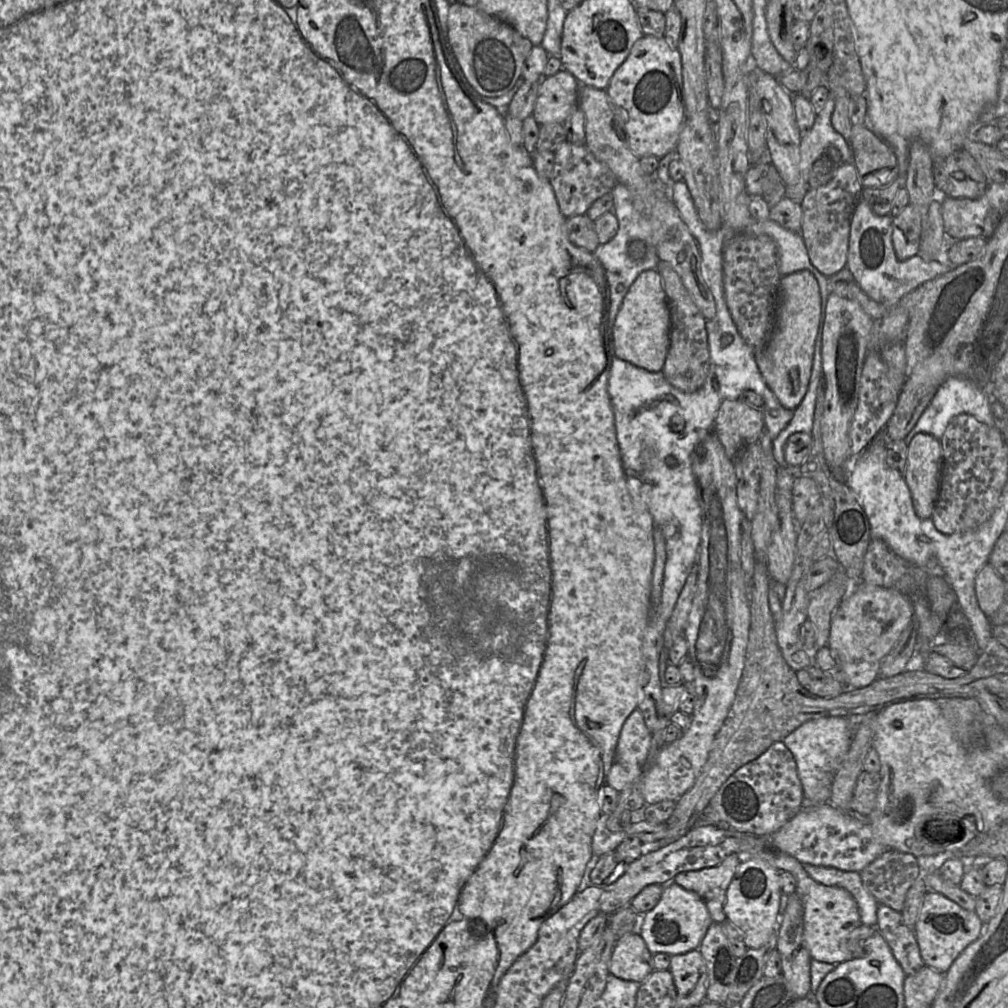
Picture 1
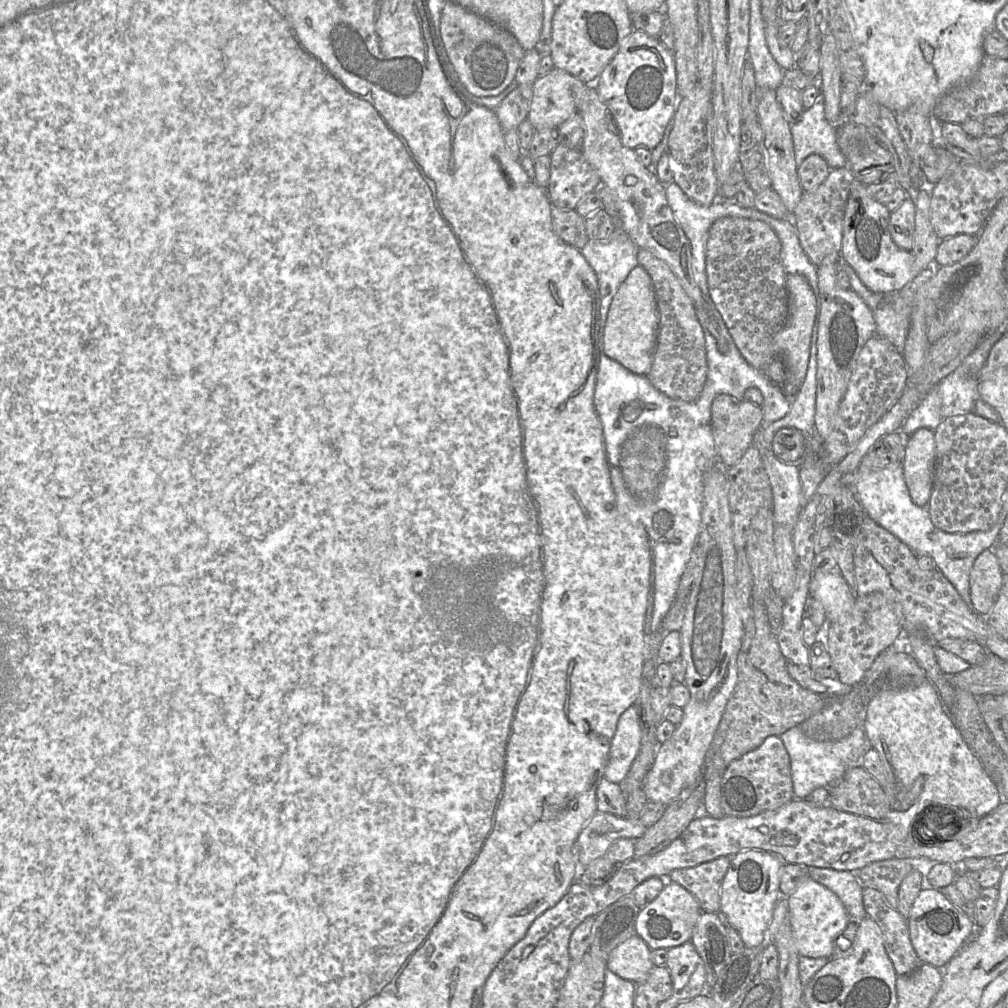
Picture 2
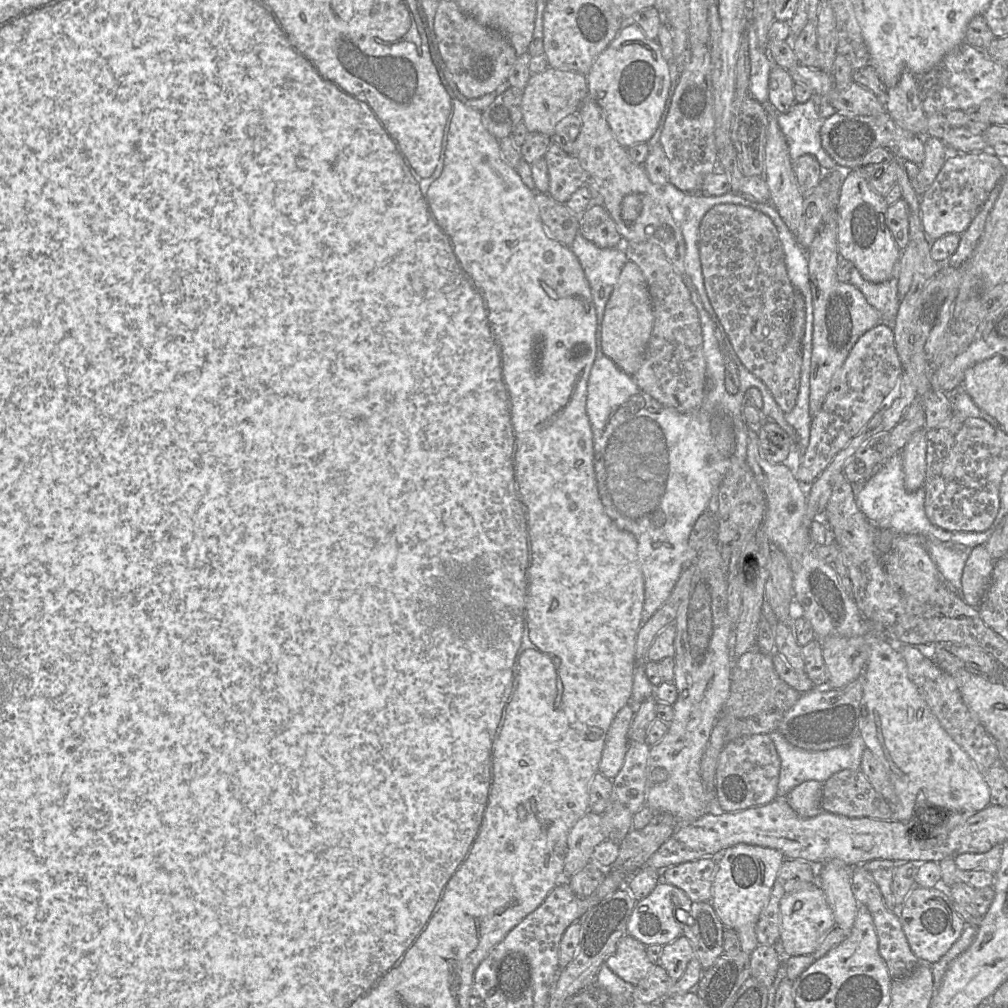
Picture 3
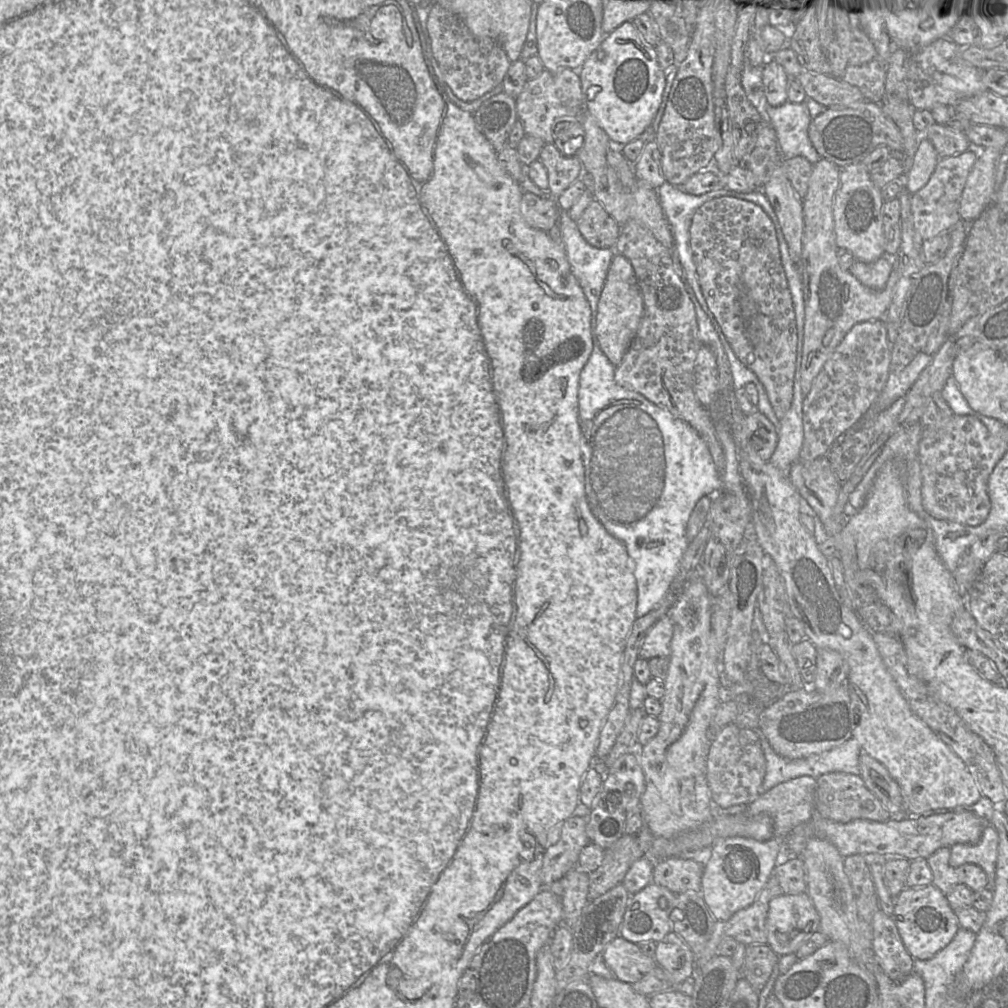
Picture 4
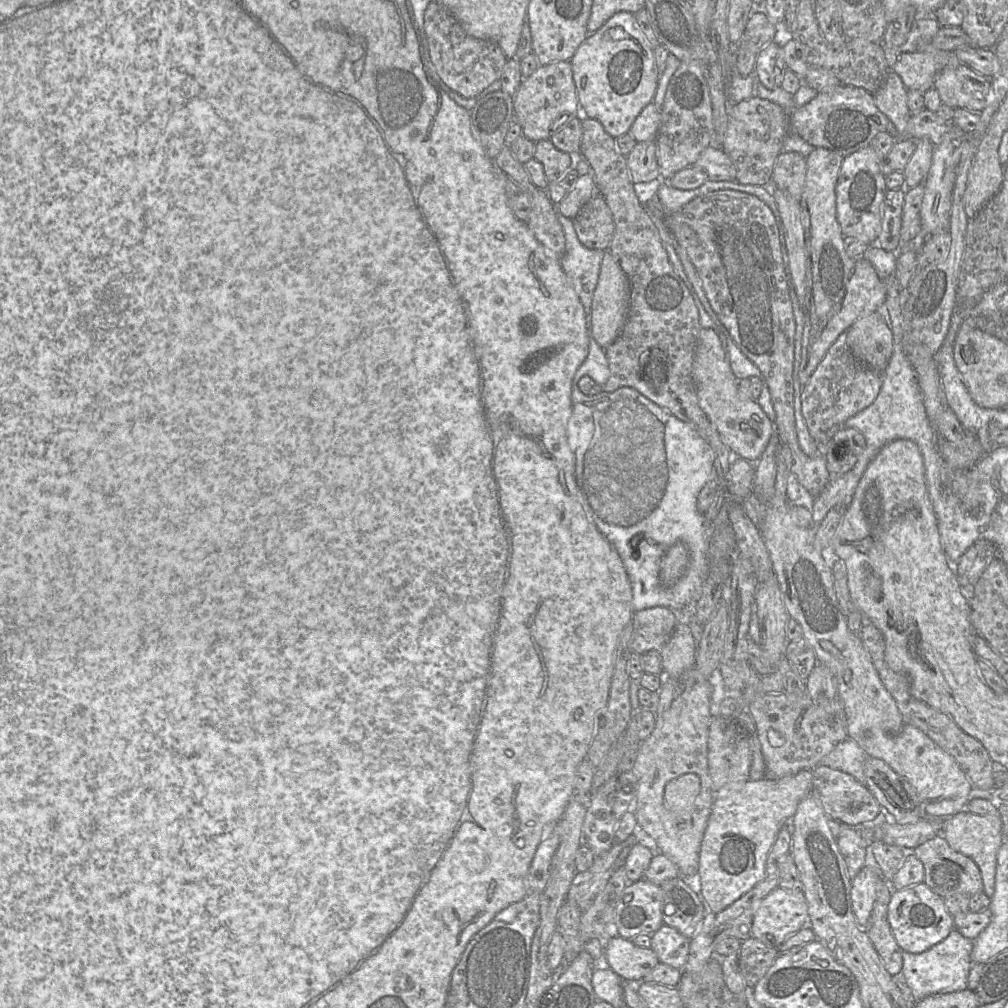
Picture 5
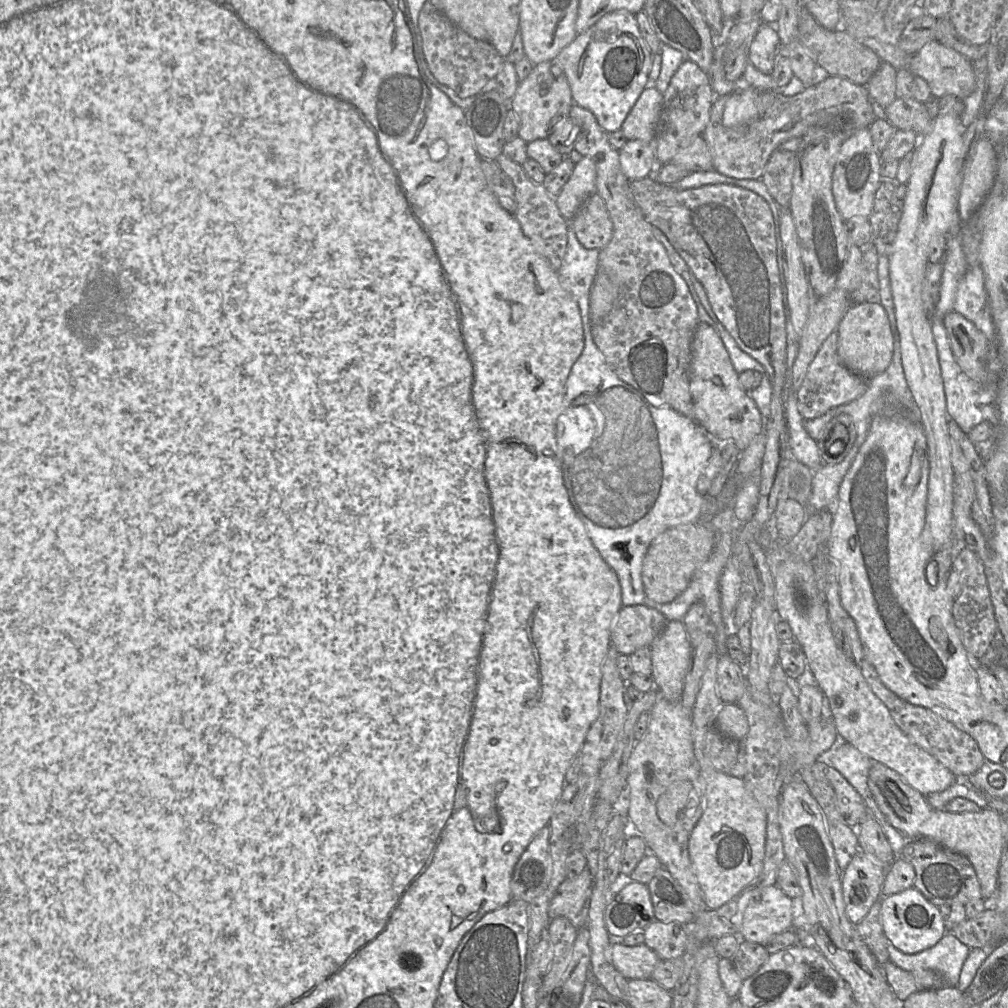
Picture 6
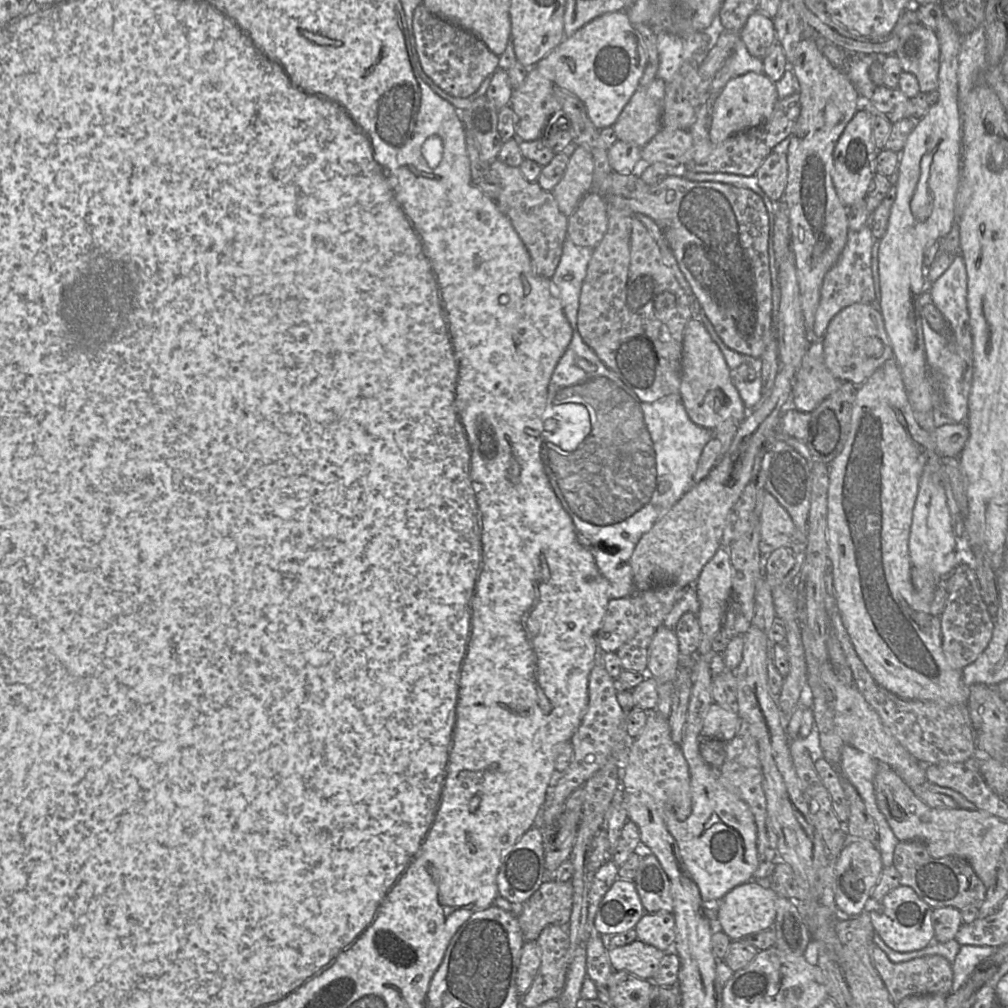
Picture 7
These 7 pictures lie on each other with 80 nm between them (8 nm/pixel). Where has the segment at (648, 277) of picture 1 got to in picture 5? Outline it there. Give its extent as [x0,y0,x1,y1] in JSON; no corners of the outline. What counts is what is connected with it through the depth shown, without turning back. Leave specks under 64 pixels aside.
[591,251,630,349]

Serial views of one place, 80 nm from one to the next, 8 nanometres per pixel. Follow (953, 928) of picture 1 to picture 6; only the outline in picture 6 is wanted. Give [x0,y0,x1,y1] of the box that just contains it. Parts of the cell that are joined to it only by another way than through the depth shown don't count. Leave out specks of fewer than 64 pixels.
[880,887,946,954]

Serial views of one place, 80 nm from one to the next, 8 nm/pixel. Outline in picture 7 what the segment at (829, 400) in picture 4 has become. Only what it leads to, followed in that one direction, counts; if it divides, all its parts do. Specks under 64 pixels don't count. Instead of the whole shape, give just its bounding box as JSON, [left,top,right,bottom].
[793,339,842,413]

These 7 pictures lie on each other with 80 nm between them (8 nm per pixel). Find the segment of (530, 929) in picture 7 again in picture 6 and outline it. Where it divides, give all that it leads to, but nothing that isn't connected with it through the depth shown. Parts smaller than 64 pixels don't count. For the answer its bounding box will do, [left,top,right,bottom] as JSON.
[549,869,592,929]

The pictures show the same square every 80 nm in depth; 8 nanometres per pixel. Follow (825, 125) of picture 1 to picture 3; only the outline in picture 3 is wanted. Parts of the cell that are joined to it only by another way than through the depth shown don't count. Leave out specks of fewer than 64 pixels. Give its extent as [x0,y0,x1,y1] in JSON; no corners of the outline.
[775,98,838,171]

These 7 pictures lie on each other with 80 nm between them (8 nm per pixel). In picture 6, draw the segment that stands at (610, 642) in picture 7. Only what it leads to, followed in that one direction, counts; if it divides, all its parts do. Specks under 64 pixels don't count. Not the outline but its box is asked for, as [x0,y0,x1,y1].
[611,605,669,655]

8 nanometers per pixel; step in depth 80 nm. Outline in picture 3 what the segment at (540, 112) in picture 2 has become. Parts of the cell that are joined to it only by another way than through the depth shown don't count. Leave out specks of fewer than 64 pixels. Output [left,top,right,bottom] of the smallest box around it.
[522,67,588,136]

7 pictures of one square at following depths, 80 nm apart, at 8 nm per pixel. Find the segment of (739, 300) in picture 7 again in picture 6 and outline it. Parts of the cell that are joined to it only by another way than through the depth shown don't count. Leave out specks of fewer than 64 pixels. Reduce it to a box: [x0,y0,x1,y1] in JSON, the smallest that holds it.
[630,177,787,394]

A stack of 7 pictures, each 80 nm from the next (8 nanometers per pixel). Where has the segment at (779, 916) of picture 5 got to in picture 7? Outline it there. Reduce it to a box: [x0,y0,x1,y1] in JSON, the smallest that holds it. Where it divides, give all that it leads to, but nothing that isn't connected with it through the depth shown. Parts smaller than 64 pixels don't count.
[716,880,777,941]

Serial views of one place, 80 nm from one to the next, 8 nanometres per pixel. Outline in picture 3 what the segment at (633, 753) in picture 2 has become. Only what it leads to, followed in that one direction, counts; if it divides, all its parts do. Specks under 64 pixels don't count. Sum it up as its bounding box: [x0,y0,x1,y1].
[599,704,635,779]

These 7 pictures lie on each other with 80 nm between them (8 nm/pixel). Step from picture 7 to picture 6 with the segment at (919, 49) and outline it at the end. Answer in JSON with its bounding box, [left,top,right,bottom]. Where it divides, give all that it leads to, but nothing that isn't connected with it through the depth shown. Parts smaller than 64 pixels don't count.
[907,40,975,100]

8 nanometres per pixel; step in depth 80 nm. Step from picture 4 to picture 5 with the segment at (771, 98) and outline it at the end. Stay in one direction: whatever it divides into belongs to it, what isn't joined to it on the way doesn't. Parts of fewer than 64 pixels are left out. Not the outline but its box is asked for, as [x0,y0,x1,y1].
[755,41,787,88]

